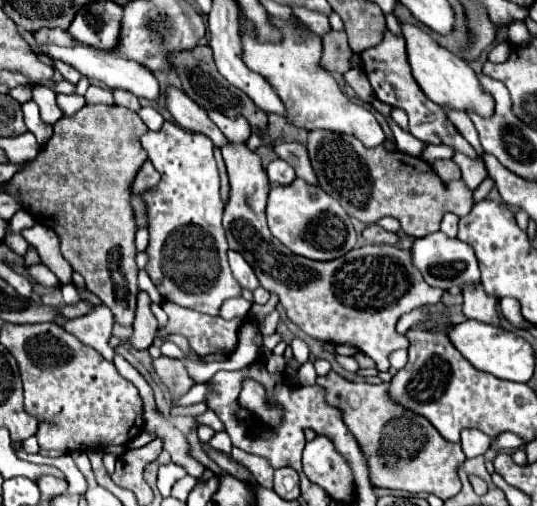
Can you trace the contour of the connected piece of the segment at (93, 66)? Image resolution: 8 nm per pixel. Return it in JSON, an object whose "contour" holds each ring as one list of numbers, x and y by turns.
{"contour":[[32,44,32,50,38,54,46,54,46,56,52,56,52,58,58,58,58,60,64,60,68,62,70,66,74,66,80,74,116,90,116,88,124,88,126,92,132,92,134,96,138,98,146,98,146,100,158,100,158,94,160,94,160,88,158,88,158,80,156,76,144,68,142,64,136,64,134,60,124,60,124,58,114,58,110,54,100,54,92,48,62,48,62,46,38,46,38,44]]}

